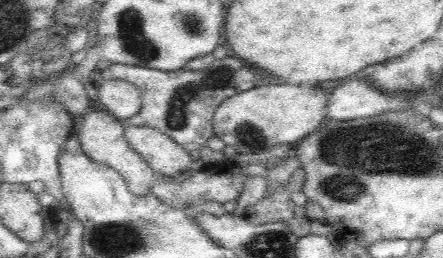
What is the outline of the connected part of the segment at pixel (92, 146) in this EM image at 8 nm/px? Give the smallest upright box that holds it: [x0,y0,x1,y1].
[76,109,155,196]

